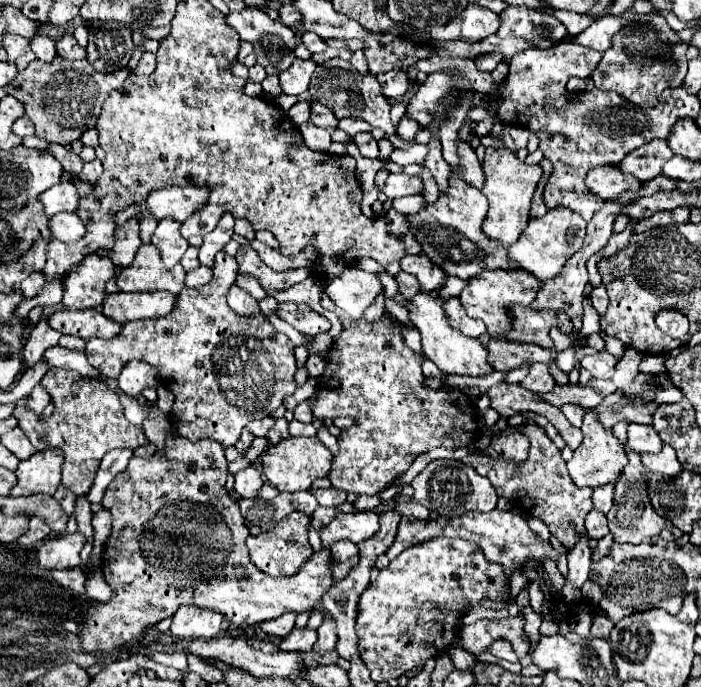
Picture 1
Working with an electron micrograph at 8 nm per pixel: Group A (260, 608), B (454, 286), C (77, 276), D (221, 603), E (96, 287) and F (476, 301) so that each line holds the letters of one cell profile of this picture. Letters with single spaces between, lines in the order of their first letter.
A D
B
C E
F

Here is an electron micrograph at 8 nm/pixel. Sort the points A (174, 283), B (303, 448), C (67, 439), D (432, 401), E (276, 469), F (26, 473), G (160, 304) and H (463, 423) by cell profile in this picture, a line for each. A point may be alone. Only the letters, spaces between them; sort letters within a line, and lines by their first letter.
A
B E
C
D H
F
G

